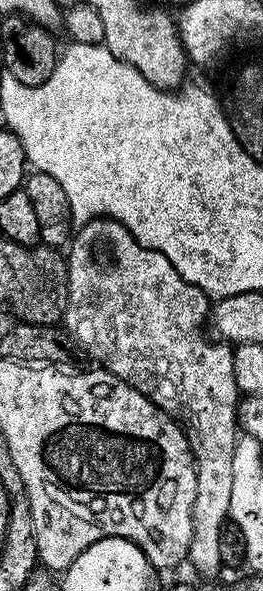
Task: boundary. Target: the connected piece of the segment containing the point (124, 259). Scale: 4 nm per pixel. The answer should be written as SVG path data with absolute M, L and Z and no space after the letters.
M101 217L94 221L88 221L85 225L79 226L75 230L74 236L70 241L70 250L66 260L73 270L76 269L80 273L84 273L92 265L92 257L88 252L95 245L105 245L108 253L112 256L112 273L108 273L101 283L100 289L76 289L73 288L68 294L68 302L66 303L66 311L64 312L63 328L76 342L81 350L84 349L93 357L95 364L101 369L108 370L118 379L122 379L130 387L137 389L146 399L150 399L160 410L171 417L180 430L186 435L188 446L192 452L192 456L196 458L196 478L198 479L198 491L194 497L194 511L192 512L192 534L190 535L190 547L188 548L187 560L192 561L192 565L200 573L216 573L221 572L220 552L218 551L218 543L220 536L224 530L226 522L229 520L232 512L232 495L234 493L234 451L236 450L236 442L238 440L238 390L234 383L234 359L232 358L233 346L219 339L211 339L207 341L204 338L204 327L206 331L206 322L210 317L210 298L207 293L202 292L198 287L194 287L190 283L186 283L186 279L182 279L182 275L178 275L178 271L174 271L174 263L170 263L170 259L166 259L166 255L162 255L157 249L150 247L142 247L142 243L138 243L138 239L134 239L134 235L122 223L113 221L111 217Z

